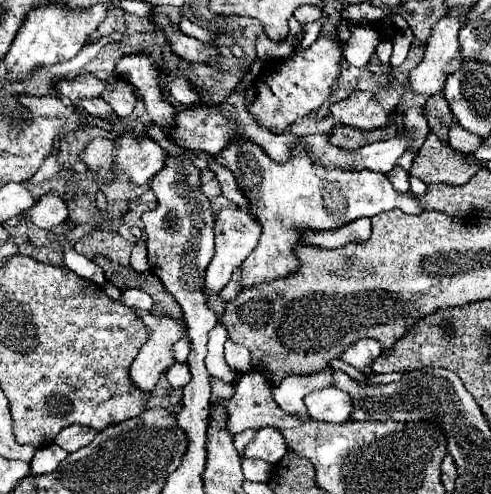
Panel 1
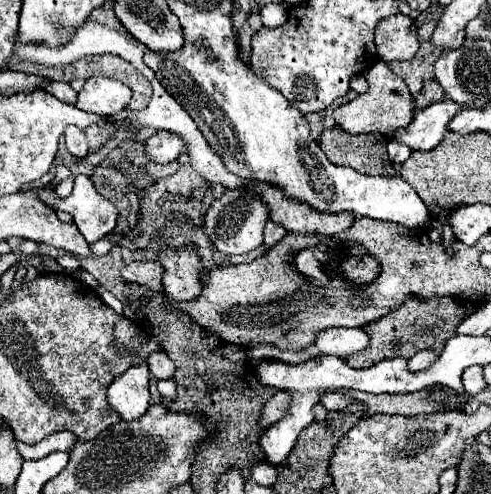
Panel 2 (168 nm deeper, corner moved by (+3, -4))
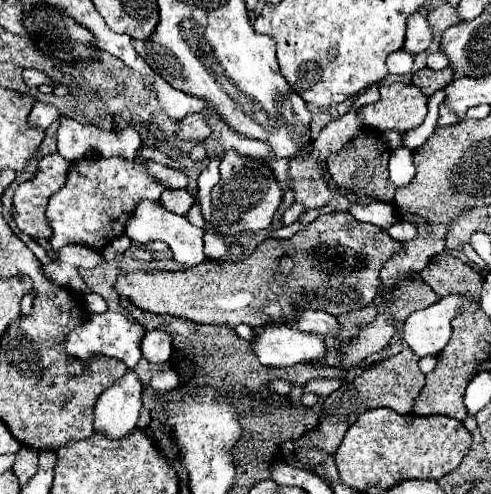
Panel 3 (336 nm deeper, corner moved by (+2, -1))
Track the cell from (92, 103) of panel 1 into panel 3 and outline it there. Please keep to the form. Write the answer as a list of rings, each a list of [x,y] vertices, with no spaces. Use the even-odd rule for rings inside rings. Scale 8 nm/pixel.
[[[24,69],[24,71],[22,71],[22,77],[24,77],[26,85],[30,85],[30,87],[38,87],[38,85],[42,85],[42,83],[52,85],[52,81],[50,81],[46,75],[42,75],[40,71],[36,71],[36,69]]]

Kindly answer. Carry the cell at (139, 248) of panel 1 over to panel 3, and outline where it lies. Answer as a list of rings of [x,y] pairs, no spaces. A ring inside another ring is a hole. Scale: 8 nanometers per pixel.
[[[334,211],[320,215],[290,239],[262,241],[244,261],[206,259],[192,269],[174,273],[120,273],[114,291],[150,313],[166,313],[196,323],[230,327],[246,323],[260,327],[276,321],[292,321],[298,307],[314,307],[332,315],[366,307],[374,301],[378,271],[390,251],[394,251],[394,239],[384,229],[360,223],[346,211]],[[284,255],[290,255],[294,261],[294,271],[288,277],[276,273],[276,265]]]

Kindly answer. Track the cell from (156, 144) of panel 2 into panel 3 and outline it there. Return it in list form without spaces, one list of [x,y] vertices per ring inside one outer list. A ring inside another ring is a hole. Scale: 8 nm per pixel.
[[[192,113],[180,121],[180,131],[184,139],[204,141],[212,133],[212,127],[200,113]]]

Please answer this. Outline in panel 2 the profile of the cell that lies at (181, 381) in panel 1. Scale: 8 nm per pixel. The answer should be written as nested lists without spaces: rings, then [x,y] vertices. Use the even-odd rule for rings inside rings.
[[[163,350],[149,354],[149,356],[147,356],[147,362],[149,362],[151,374],[153,374],[157,380],[171,380],[171,378],[173,378],[175,366],[173,366],[173,362],[167,358],[167,354],[165,354]]]

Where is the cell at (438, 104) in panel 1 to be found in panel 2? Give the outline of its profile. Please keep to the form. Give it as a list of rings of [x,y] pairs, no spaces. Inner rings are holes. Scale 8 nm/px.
[[[429,80],[429,82],[423,84],[421,92],[417,94],[415,104],[417,104],[419,108],[427,108],[427,106],[431,106],[431,104],[435,104],[435,102],[443,102],[443,100],[445,100],[445,92],[443,92],[441,86],[437,84],[437,80]]]

